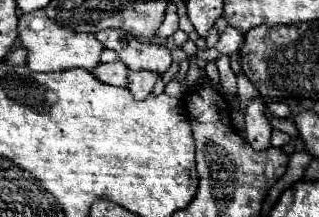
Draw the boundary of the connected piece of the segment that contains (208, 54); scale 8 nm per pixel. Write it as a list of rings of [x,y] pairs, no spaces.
[[[226,27],[226,29],[222,31],[216,47],[206,49],[206,51],[198,49],[198,55],[200,55],[204,61],[210,61],[210,59],[216,59],[216,57],[222,55],[222,53],[226,53],[226,55],[236,53],[236,51],[240,49],[240,45],[242,45],[242,35],[240,35],[240,31],[236,31],[236,27]]]

